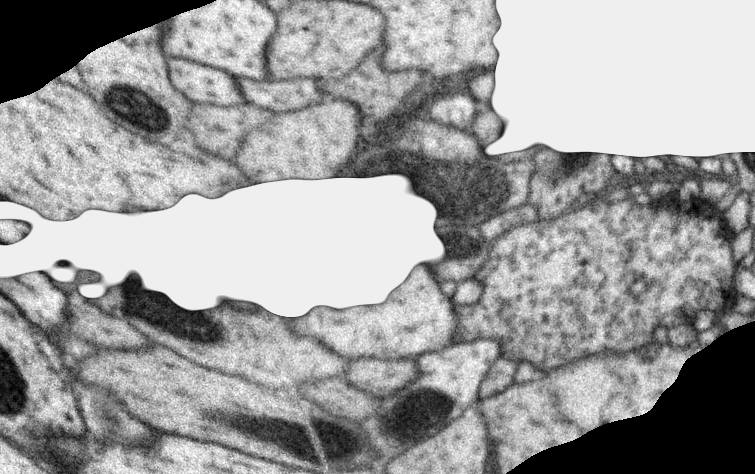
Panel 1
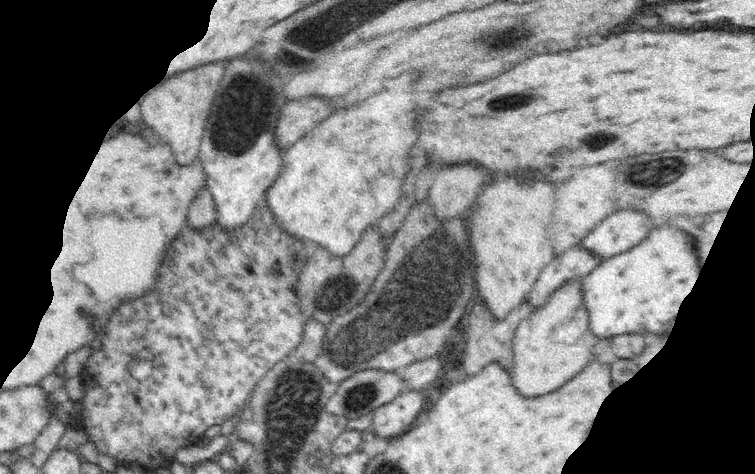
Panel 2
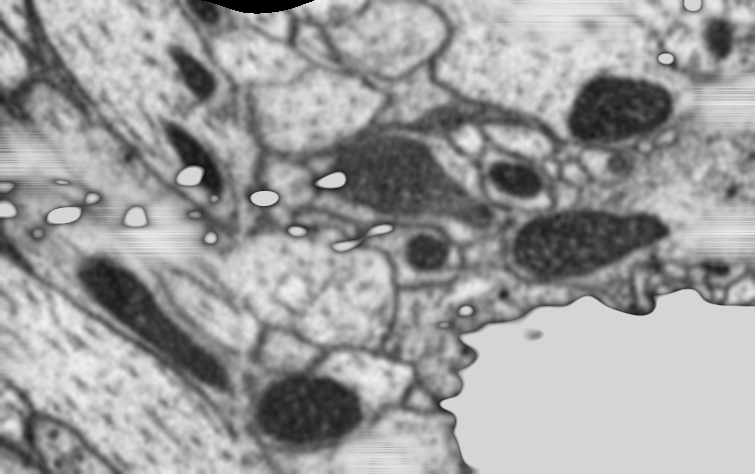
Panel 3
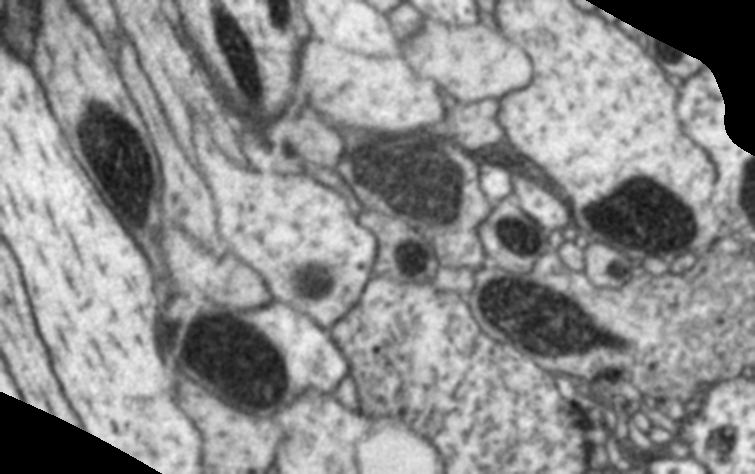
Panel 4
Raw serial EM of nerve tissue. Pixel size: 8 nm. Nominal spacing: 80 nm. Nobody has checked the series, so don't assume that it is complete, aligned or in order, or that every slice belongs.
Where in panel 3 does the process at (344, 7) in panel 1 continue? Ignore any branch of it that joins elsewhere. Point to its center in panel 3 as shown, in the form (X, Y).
(392, 37)

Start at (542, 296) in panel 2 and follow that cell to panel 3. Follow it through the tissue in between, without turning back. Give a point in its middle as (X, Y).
(309, 38)

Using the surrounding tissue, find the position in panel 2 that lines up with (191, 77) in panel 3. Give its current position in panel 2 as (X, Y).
(604, 133)

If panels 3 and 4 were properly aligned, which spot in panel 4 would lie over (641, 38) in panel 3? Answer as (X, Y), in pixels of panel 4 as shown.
(703, 171)

